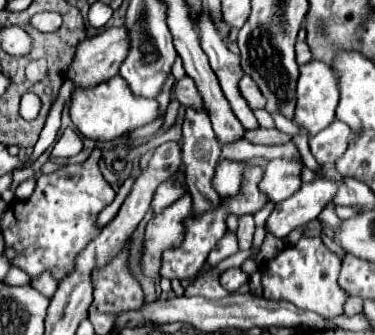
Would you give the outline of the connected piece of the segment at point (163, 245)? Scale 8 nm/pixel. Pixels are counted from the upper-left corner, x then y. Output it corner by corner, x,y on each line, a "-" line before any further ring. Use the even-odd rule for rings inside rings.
191,194
181,196
177,202
155,214
145,228
141,272
153,282
161,278
161,254
169,248
177,248
185,238
185,222
193,214

